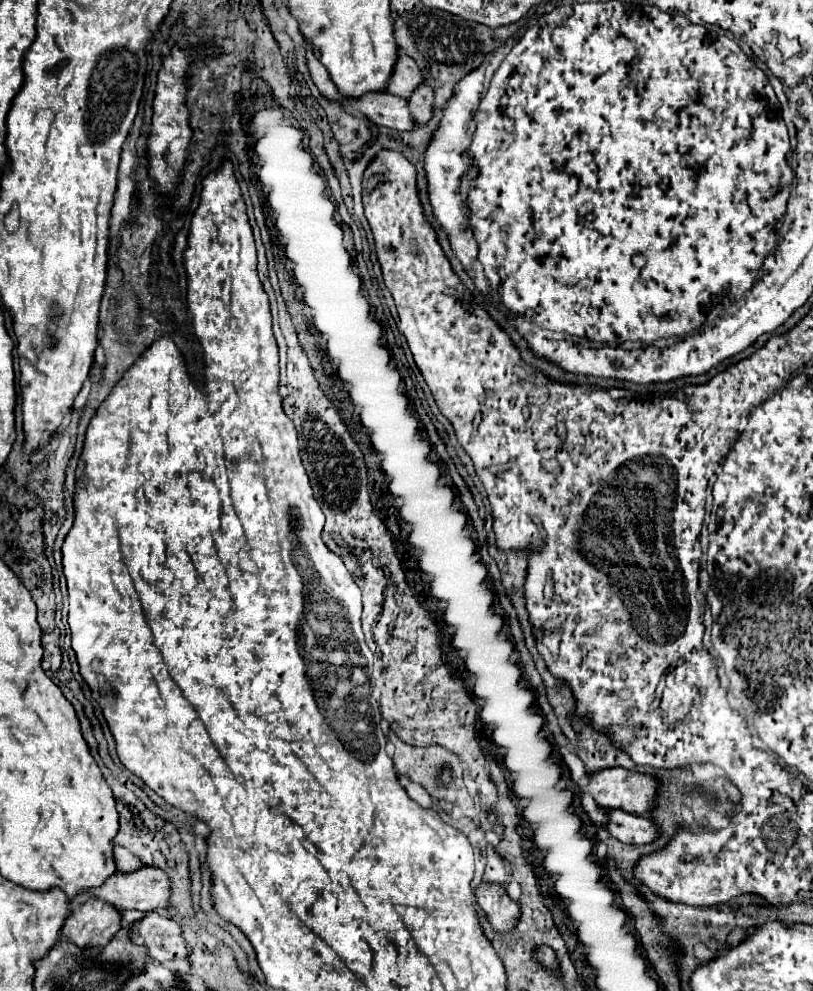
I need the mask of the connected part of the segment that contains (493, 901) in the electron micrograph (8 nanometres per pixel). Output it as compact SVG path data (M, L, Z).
M479 885L477 891L477 903L485 911L487 921L491 923L493 931L497 933L509 933L515 929L519 919L519 905L513 903L507 895L507 891L499 885Z

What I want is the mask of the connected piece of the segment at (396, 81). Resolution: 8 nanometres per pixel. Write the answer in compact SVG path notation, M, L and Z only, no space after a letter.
M399 49L395 71L391 73L391 79L387 83L387 93L407 99L419 83L423 83L423 75L417 63L403 49Z

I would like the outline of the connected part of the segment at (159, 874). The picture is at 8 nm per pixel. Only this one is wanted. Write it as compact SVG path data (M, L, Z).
M145 865L131 873L115 871L103 885L85 893L99 895L119 909L155 911L169 905L169 879L161 869Z

